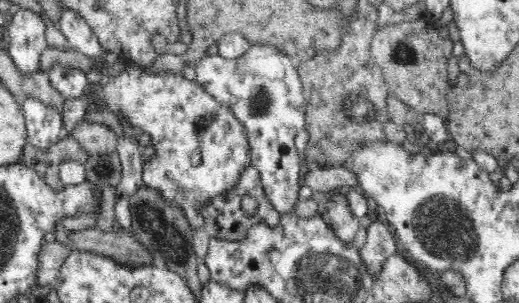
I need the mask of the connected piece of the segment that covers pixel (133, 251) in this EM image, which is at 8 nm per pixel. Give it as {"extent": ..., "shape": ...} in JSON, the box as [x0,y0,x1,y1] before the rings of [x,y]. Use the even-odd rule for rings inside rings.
{"extent":[68,228,153,269],"shape":[[[98,228],[72,229],[68,243],[75,249],[104,256],[128,269],[142,269],[153,264],[152,256],[136,241],[132,232],[102,232]]]}

